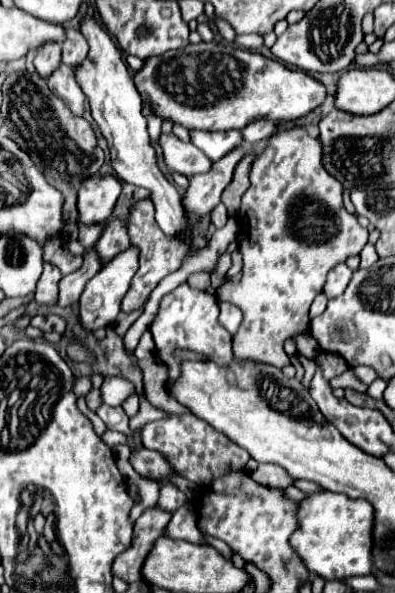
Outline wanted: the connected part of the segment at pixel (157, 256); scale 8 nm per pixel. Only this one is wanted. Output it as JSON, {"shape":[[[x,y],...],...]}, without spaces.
{"shape":[[[148,199],[138,201],[132,207],[132,213],[128,217],[128,233],[130,233],[130,241],[140,249],[140,267],[138,273],[132,279],[132,285],[128,289],[128,293],[122,299],[120,311],[124,313],[132,313],[136,309],[142,309],[144,301],[148,299],[148,295],[152,293],[152,289],[158,285],[158,281],[162,277],[166,277],[168,273],[176,271],[188,251],[188,241],[186,239],[168,239],[160,227],[154,221],[154,211],[152,211],[152,203],[148,203]]]}

